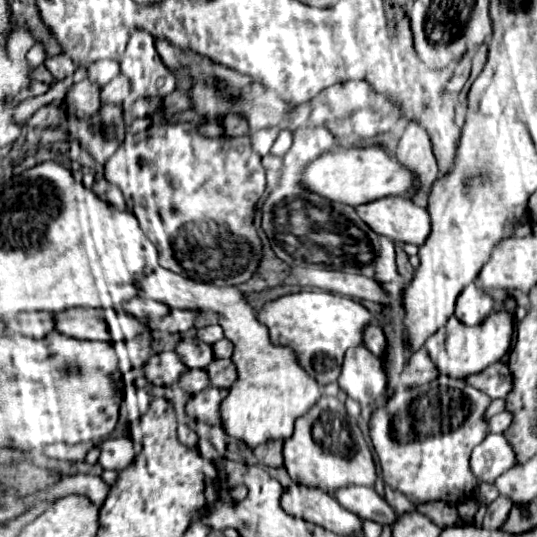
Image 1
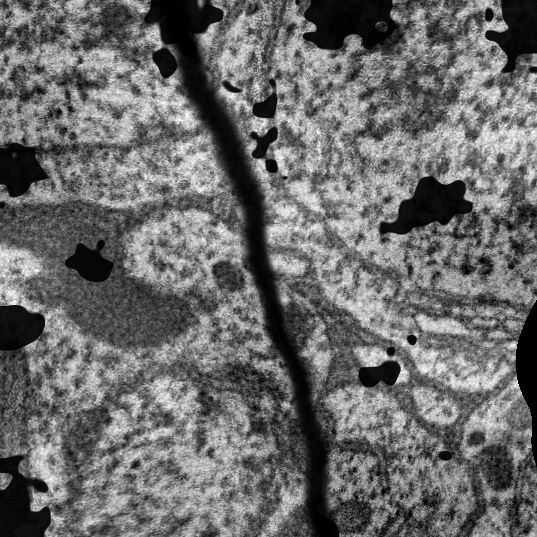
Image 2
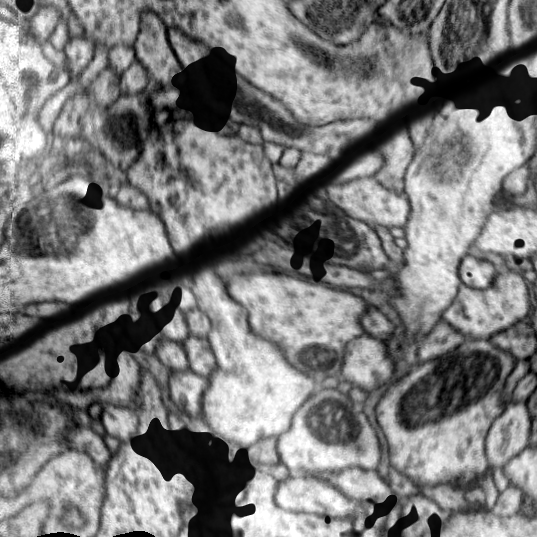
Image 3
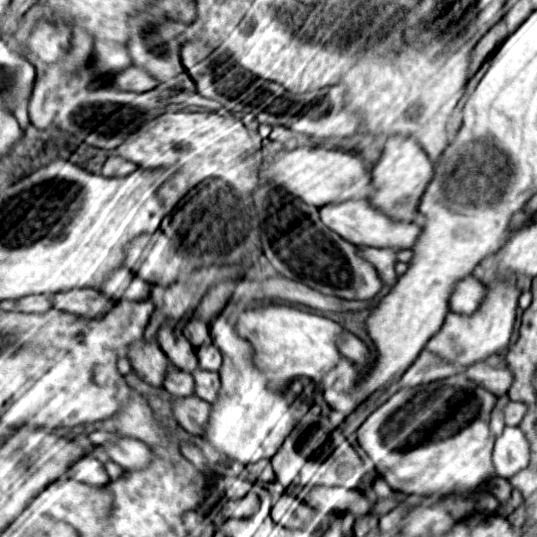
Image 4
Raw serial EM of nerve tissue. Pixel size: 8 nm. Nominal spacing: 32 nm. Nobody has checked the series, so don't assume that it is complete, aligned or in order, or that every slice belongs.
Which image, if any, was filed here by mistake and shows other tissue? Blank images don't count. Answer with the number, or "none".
2

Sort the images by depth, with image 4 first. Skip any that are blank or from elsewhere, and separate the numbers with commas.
4, 3, 1

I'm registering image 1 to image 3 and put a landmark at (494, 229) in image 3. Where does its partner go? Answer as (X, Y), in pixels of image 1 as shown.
(505, 257)

